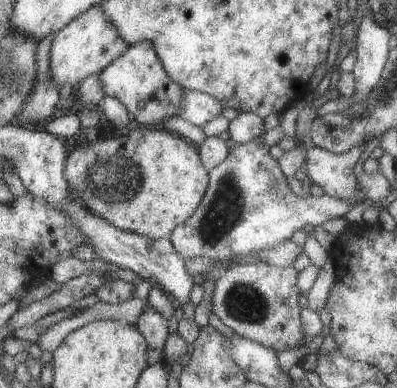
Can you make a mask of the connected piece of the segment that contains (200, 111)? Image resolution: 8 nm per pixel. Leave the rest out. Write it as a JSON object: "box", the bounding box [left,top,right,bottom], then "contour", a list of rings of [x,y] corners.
{"box":[180,90,225,128],"contour":[[[186,90],[180,118],[202,128],[207,122],[221,116],[225,108],[213,96],[197,90]]]}

